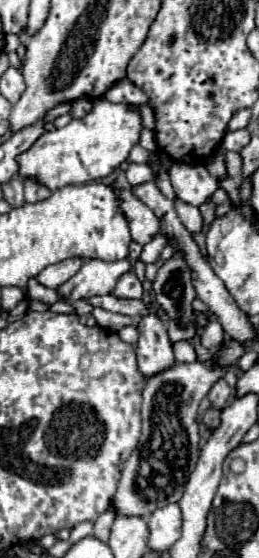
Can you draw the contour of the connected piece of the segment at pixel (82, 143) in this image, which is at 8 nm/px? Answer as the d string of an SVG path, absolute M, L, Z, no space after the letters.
M102 98L102 102L94 102L94 108L90 114L86 114L80 120L70 120L68 126L64 128L56 128L52 132L44 132L34 146L30 146L30 150L18 154L18 176L22 180L26 178L34 178L36 182L42 182L42 186L46 186L48 190L58 190L62 186L70 186L70 184L86 184L98 178L108 176L114 168L118 168L122 162L128 160L130 148L138 142L140 138L140 130L142 130L142 120L140 114L134 112L128 104L112 104L108 100Z

